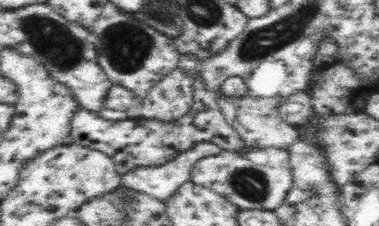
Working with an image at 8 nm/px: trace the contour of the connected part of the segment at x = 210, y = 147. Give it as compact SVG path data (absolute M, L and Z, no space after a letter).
M200 141L191 149L178 153L166 164L134 168L132 172L122 176L121 185L164 202L190 181L189 175L197 160L220 154L222 151L222 148L212 141Z

